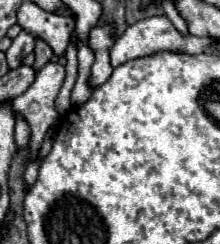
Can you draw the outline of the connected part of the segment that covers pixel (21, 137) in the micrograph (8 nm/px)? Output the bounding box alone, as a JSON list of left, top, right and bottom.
[16,117,28,151]

